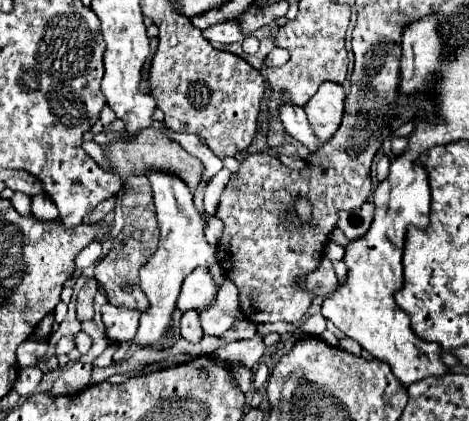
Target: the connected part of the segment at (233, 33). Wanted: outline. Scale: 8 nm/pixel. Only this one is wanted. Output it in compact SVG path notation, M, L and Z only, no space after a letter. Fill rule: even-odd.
M227 21L215 27L209 27L207 31L203 31L203 37L207 41L217 41L217 43L235 43L243 39L241 33L241 23L239 21Z

